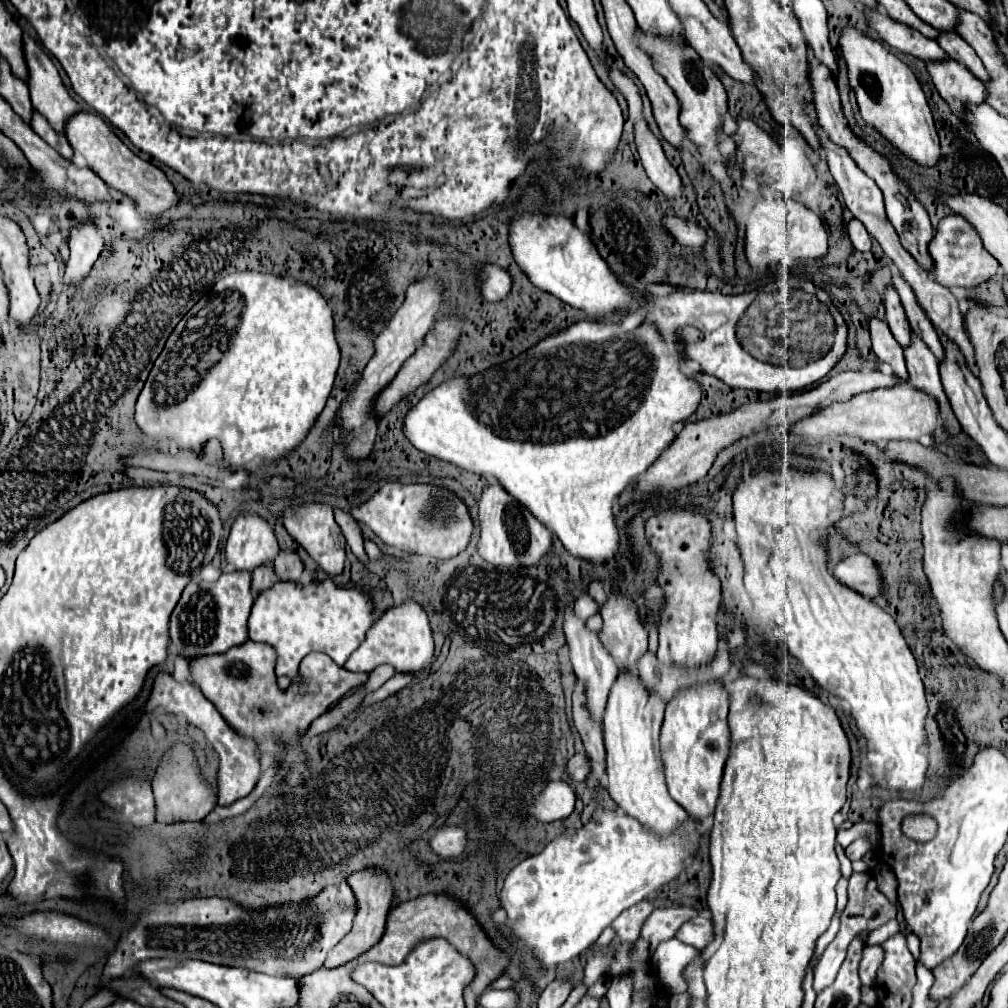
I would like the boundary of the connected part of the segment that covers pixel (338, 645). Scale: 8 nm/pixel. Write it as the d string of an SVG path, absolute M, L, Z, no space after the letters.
M332 578L314 580L310 584L292 580L276 582L254 600L248 620L248 638L272 644L278 652L276 676L288 676L290 682L298 682L298 666L310 652L324 652L342 666L364 642L366 632L374 624L374 612L376 606L368 592L360 588L338 588Z

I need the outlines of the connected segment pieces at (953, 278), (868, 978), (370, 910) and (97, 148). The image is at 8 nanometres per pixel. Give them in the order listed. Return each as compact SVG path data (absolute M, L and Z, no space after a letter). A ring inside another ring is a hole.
M948 214L940 220L940 224L936 228L936 236L930 244L930 254L934 258L932 276L936 280L940 280L940 284L944 284L944 286L976 288L982 282L986 282L988 278L992 278L1000 268L998 260L990 252L986 252L976 228L960 214Z
M866 946L864 956L860 962L860 978L864 986L872 986L876 980L876 972L880 968L880 962L884 960L884 948L882 946Z
M360 870L360 872L356 872L356 876L354 874L348 876L348 882L350 882L356 898L358 898L358 914L354 918L352 930L328 954L328 958L324 962L324 968L338 968L338 966L344 966L346 962L352 962L360 954L368 952L374 944L378 944L382 934L384 934L384 924L386 924L386 914L388 914L388 912L384 912L384 894L372 894L372 886L368 884L368 870Z
M84 110L72 114L72 118L64 124L64 134L70 146L86 158L88 168L92 168L110 188L116 188L118 192L136 200L138 212L142 212L144 216L160 216L178 202L178 196L166 174L152 162L138 158L98 114Z

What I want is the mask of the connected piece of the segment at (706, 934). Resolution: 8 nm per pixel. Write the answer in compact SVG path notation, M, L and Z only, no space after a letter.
M704 914L688 920L676 932L678 940L684 940L684 944L690 944L690 946L694 946L698 950L702 950L712 940L712 936L714 936L712 920L708 916L704 916Z

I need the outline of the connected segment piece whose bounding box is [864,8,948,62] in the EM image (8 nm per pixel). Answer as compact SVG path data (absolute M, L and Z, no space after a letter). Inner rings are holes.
M864 8L864 12L868 16L868 24L870 24L872 32L876 34L876 38L882 38L890 46L894 46L906 54L912 54L924 62L926 60L940 62L940 60L948 58L946 52L936 44L936 40L928 40L926 36L908 28L906 24L896 24L888 14L880 14L878 10Z

